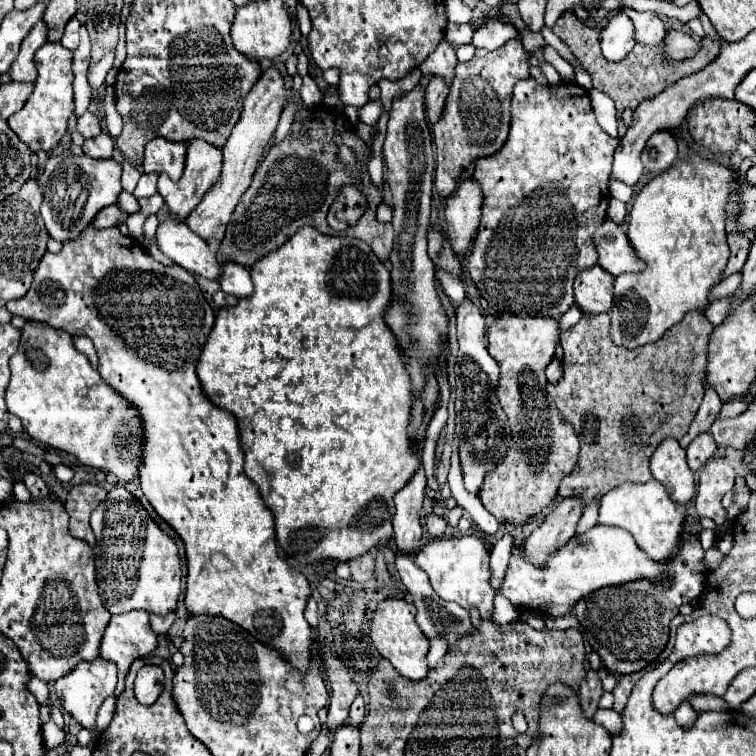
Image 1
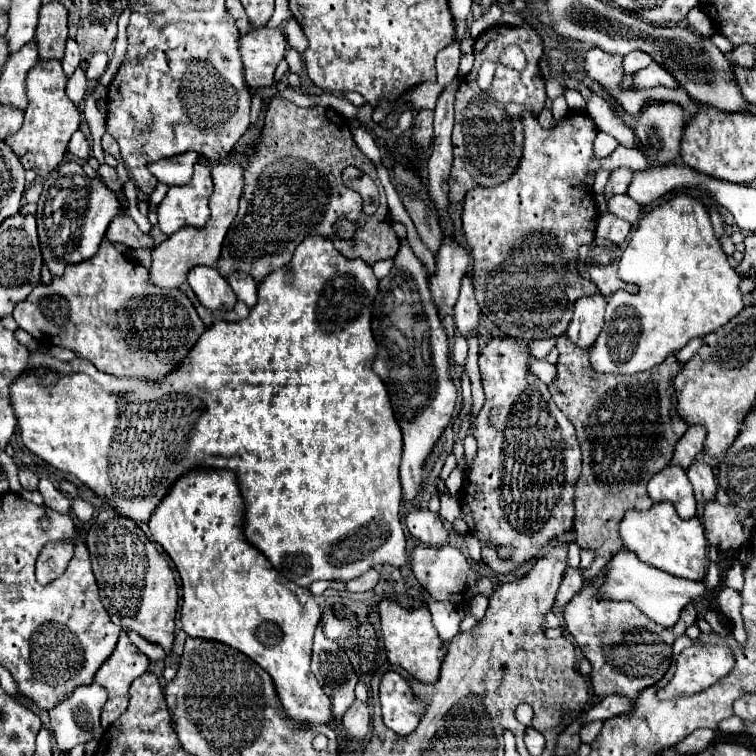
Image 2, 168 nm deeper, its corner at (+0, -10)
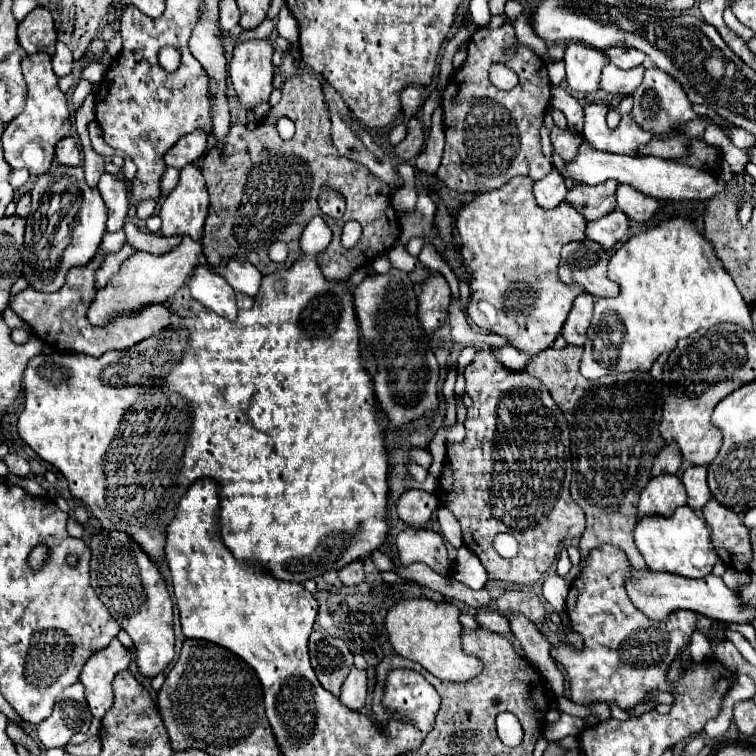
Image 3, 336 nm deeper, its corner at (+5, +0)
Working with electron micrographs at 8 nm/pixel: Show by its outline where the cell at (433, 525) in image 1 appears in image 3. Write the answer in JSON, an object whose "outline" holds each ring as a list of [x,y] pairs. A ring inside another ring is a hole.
{"outline":[[[409,489],[401,495],[397,503],[397,515],[403,523],[411,527],[425,527],[437,507],[439,507],[439,501],[435,493],[421,491],[421,489]]]}

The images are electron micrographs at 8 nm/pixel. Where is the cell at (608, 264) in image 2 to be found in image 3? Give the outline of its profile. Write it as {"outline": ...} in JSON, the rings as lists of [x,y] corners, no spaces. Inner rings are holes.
{"outline":[[[583,239],[569,243],[561,251],[559,275],[565,283],[579,283],[593,297],[615,297],[619,285],[607,277],[607,263],[611,251],[605,251],[599,243]]]}

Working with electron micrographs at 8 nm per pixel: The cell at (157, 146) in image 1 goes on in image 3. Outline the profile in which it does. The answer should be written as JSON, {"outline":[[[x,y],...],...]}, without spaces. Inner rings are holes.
{"outline":[[[193,131],[185,137],[181,137],[165,155],[167,167],[183,169],[189,163],[195,163],[199,157],[203,157],[207,151],[207,133]]]}

